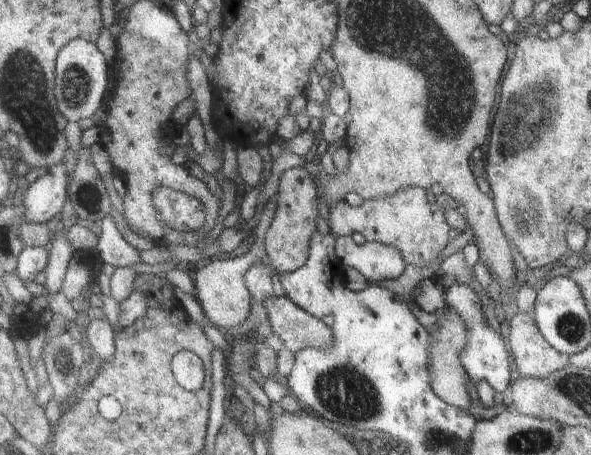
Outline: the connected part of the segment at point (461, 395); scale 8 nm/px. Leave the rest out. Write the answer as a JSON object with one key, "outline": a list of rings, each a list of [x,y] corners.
{"outline":[[[446,301],[443,310],[436,313],[436,315],[437,322],[435,325],[437,330],[430,334],[432,340],[432,354],[430,356],[431,384],[441,400],[444,400],[452,407],[469,410],[473,401],[469,397],[467,384],[471,380],[469,380],[469,374],[463,368],[461,358],[459,358],[459,352],[467,344],[467,338],[465,338],[467,336],[467,326],[465,326],[464,318],[457,314],[455,309],[449,307]]]}

